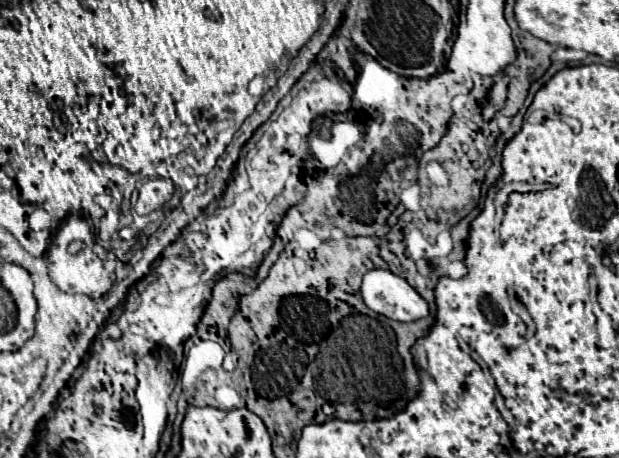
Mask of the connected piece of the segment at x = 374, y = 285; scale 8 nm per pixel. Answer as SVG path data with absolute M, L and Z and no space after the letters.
M374 268L364 274L360 294L366 306L390 320L414 322L428 316L428 304L424 298L400 276L390 270Z

